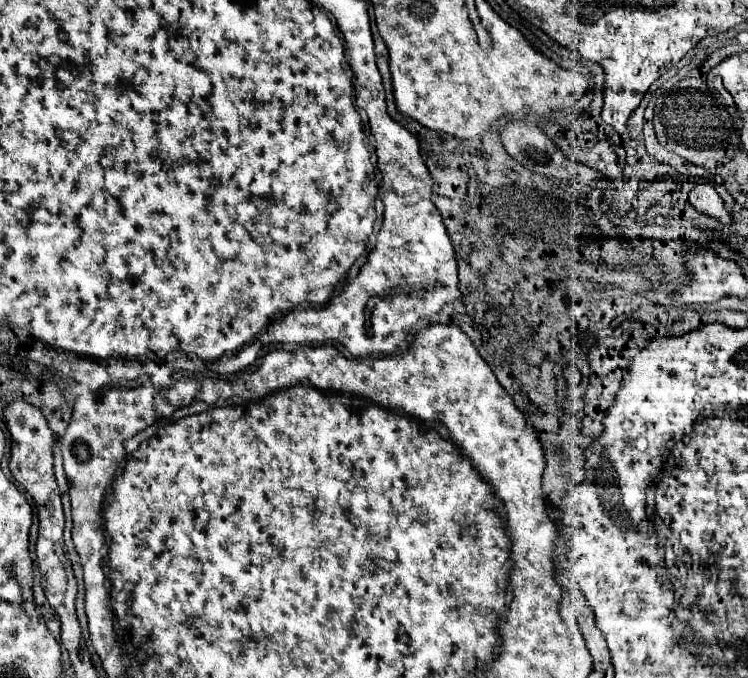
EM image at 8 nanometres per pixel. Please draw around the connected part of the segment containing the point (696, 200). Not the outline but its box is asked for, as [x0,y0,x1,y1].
[689,185,731,225]

